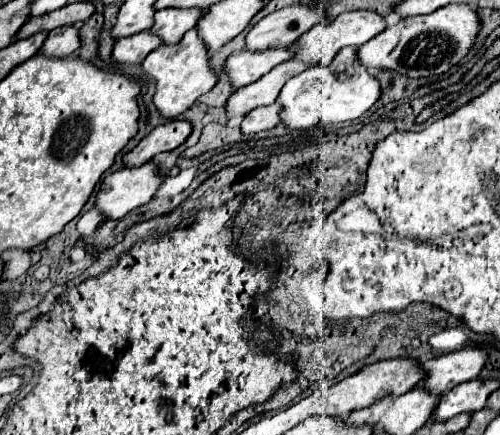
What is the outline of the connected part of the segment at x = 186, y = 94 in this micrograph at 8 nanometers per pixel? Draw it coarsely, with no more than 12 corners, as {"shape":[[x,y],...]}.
{"shape":[[197,28],[161,44],[143,70],[153,102],[177,118],[219,80]]}

